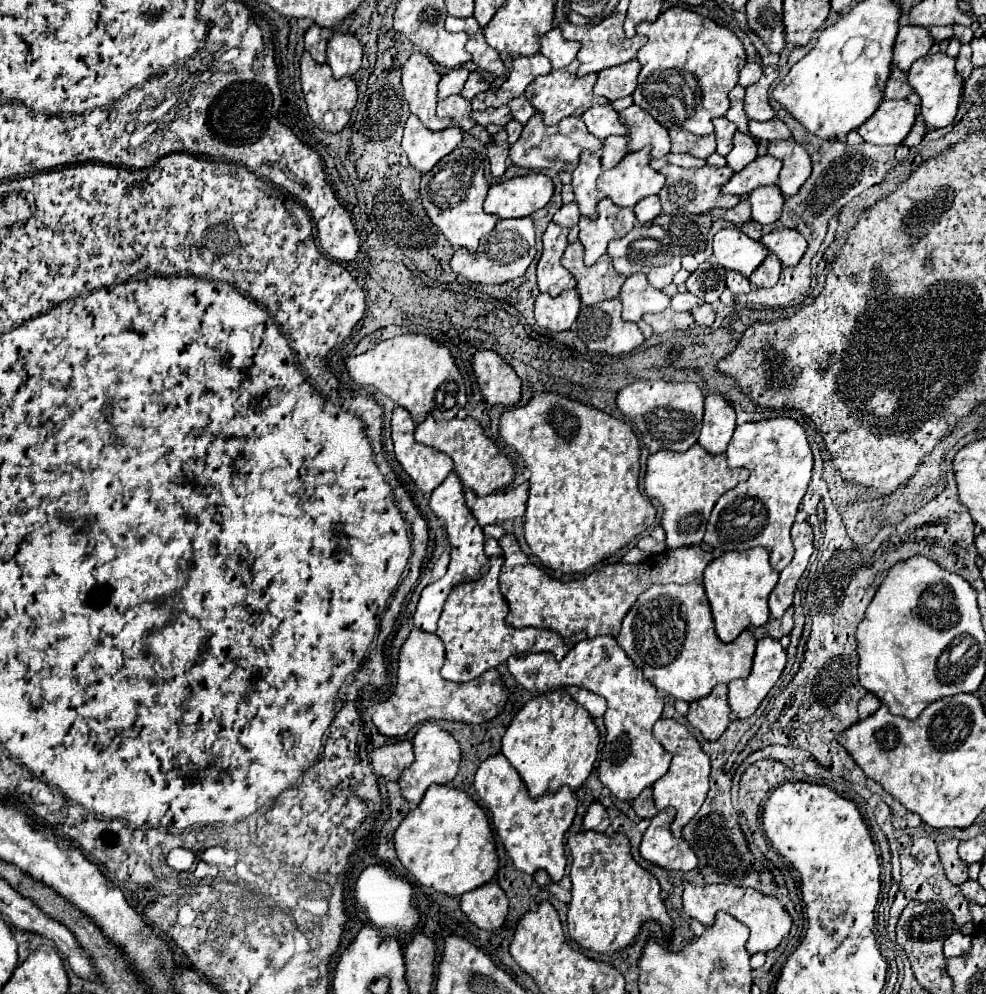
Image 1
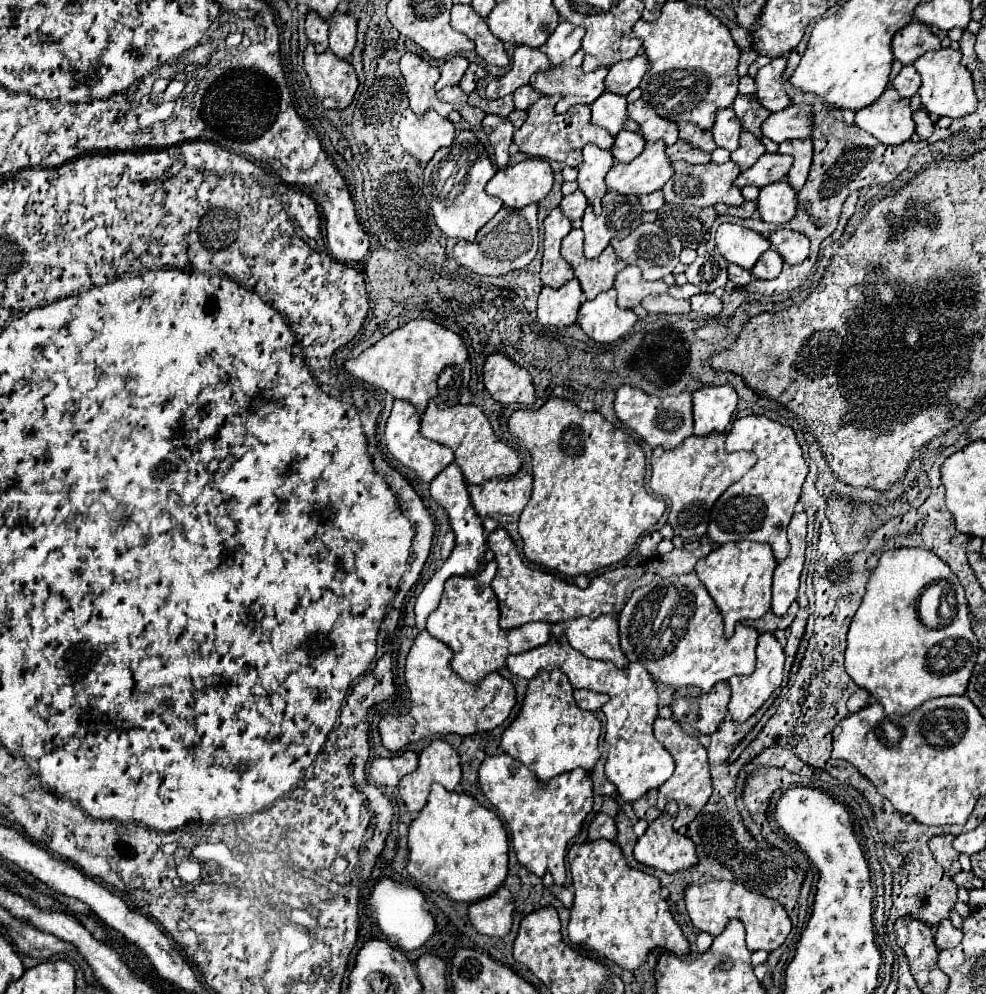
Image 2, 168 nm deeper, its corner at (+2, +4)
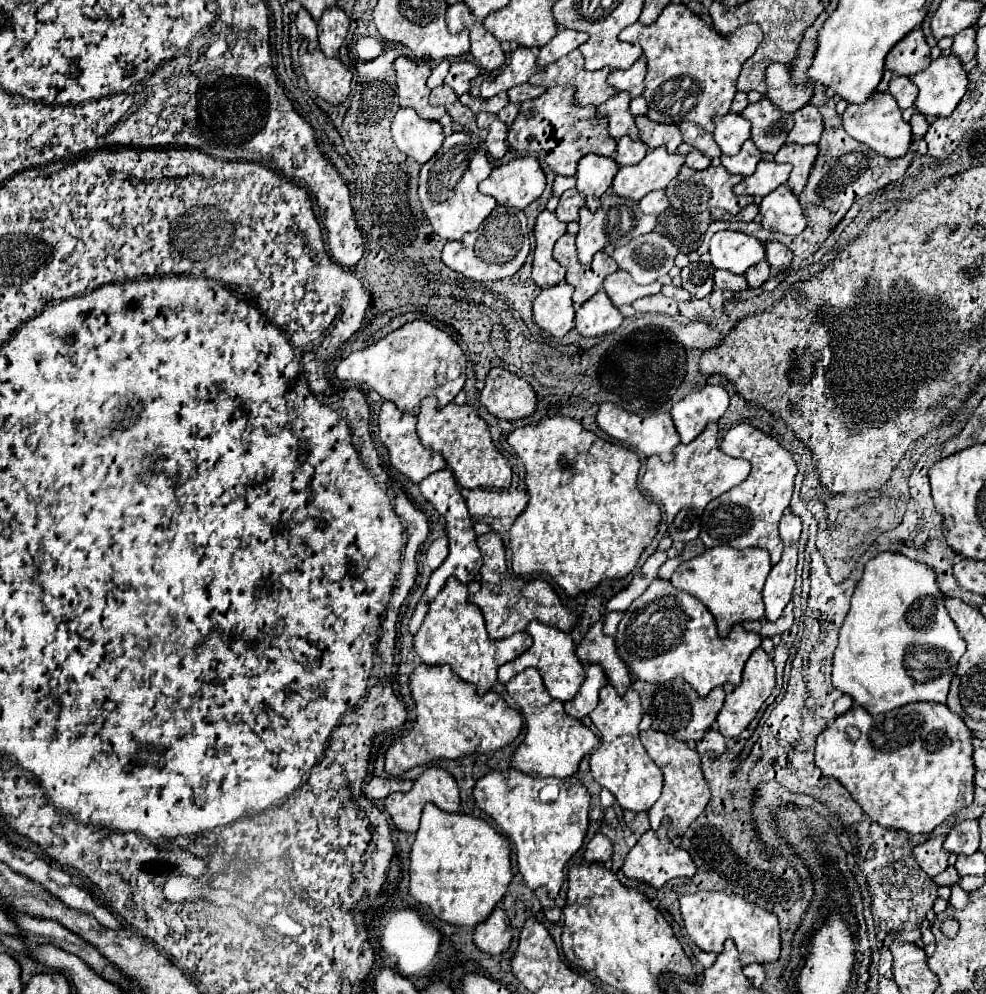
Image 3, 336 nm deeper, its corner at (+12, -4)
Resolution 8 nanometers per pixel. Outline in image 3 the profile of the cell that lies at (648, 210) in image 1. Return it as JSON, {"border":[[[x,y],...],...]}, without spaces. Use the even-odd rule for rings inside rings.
{"border":[[[662,190],[650,192],[650,194],[644,196],[638,204],[640,204],[640,210],[642,210],[644,214],[660,214],[660,212],[664,212],[664,210],[670,206]]]}

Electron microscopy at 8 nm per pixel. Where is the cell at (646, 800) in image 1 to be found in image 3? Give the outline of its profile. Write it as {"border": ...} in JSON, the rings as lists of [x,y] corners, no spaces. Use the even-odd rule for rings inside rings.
{"border":[[[624,810],[624,822],[638,836],[642,836],[644,832],[650,830],[648,812],[630,812],[630,810]]]}

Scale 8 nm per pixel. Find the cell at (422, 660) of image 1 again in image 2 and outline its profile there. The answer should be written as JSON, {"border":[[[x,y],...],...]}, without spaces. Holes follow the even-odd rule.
{"border":[[[426,630],[418,634],[406,660],[406,684],[410,690],[412,708],[408,714],[388,714],[380,720],[382,744],[390,752],[400,752],[412,742],[434,738],[440,734],[472,736],[478,732],[494,730],[510,716],[516,704],[516,692],[512,682],[502,678],[498,672],[492,672],[482,682],[468,684],[450,668],[452,654],[454,652],[450,652],[446,644],[432,638]]]}

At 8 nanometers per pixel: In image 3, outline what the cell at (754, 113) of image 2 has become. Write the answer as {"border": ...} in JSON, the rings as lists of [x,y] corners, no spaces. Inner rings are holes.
{"border":[[[766,98],[756,104],[748,104],[742,110],[742,116],[752,124],[750,138],[760,152],[776,154],[786,142],[788,130],[792,128],[792,114],[778,112],[778,108],[772,106]]]}

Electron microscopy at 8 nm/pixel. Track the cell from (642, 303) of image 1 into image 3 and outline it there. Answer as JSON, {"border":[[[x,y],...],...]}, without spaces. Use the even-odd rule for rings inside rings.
{"border":[[[616,270],[614,274],[610,274],[606,280],[604,280],[604,290],[608,294],[608,298],[612,300],[612,304],[616,308],[624,306],[624,304],[632,304],[634,300],[638,298],[644,298],[644,296],[652,296],[652,294],[658,294],[662,288],[660,282],[652,282],[652,284],[646,284],[646,286],[638,286],[628,272],[624,270]]]}

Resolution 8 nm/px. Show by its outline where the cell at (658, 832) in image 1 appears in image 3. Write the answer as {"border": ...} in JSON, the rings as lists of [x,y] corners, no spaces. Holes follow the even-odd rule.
{"border":[[[652,829],[648,830],[646,834],[642,834],[642,838],[636,842],[636,846],[628,852],[622,870],[624,870],[626,878],[642,880],[654,888],[662,888],[668,880],[672,880],[676,876],[690,878],[696,874],[696,866],[694,866],[690,854],[684,848],[674,846],[666,836],[660,836],[660,832],[654,832]]]}

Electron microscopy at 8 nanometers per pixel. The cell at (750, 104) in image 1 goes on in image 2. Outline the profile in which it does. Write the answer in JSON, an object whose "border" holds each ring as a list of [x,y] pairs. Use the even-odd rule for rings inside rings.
{"border":[[[774,58],[770,64],[762,66],[758,70],[756,76],[756,86],[758,86],[758,100],[760,104],[770,110],[770,112],[778,112],[782,108],[788,108],[790,104],[790,96],[786,94],[786,90],[782,90],[782,74],[786,68],[786,58]]]}

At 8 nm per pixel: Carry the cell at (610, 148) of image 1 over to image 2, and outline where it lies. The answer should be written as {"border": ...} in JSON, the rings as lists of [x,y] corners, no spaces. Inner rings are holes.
{"border":[[[622,130],[616,136],[616,142],[612,146],[612,154],[614,154],[616,162],[630,162],[636,156],[640,156],[644,148],[646,148],[646,140],[642,138],[640,132]]]}

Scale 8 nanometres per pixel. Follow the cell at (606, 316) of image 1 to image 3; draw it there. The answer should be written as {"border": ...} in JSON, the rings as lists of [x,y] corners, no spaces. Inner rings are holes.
{"border":[[[600,290],[592,300],[584,302],[576,312],[576,330],[582,336],[602,336],[614,332],[622,324],[624,316],[612,302],[608,300],[606,292]]]}

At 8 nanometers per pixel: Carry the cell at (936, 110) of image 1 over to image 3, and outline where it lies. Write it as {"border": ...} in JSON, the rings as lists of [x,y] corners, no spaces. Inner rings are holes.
{"border":[[[940,56],[936,60],[930,62],[930,66],[914,76],[910,76],[910,80],[918,86],[920,94],[916,98],[916,110],[928,118],[934,116],[950,116],[954,112],[954,108],[958,106],[958,102],[962,100],[962,96],[966,94],[966,86],[968,86],[968,78],[966,72],[962,70],[960,60],[956,60],[956,56]]]}

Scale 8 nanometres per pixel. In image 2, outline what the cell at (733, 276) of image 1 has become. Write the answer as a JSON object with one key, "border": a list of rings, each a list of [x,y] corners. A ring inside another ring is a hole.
{"border":[[[728,264],[728,280],[734,282],[736,286],[746,286],[750,284],[752,280],[752,274],[740,266],[734,266],[734,264]]]}

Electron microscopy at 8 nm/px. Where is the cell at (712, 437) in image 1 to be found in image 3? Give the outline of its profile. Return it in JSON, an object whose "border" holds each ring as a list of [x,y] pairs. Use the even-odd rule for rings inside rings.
{"border":[[[704,386],[676,402],[670,414],[682,442],[692,442],[708,422],[718,422],[728,410],[728,404],[728,392],[722,386]]]}

